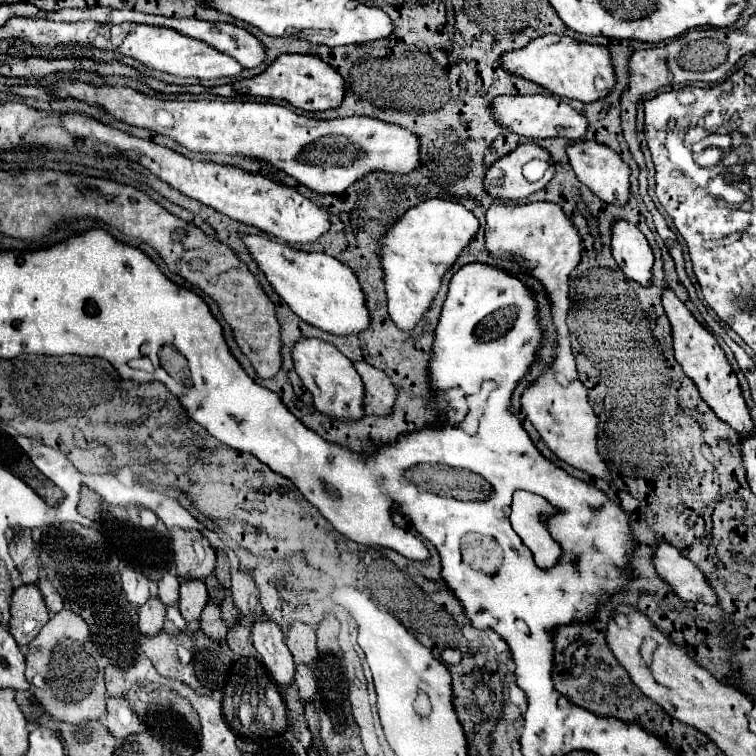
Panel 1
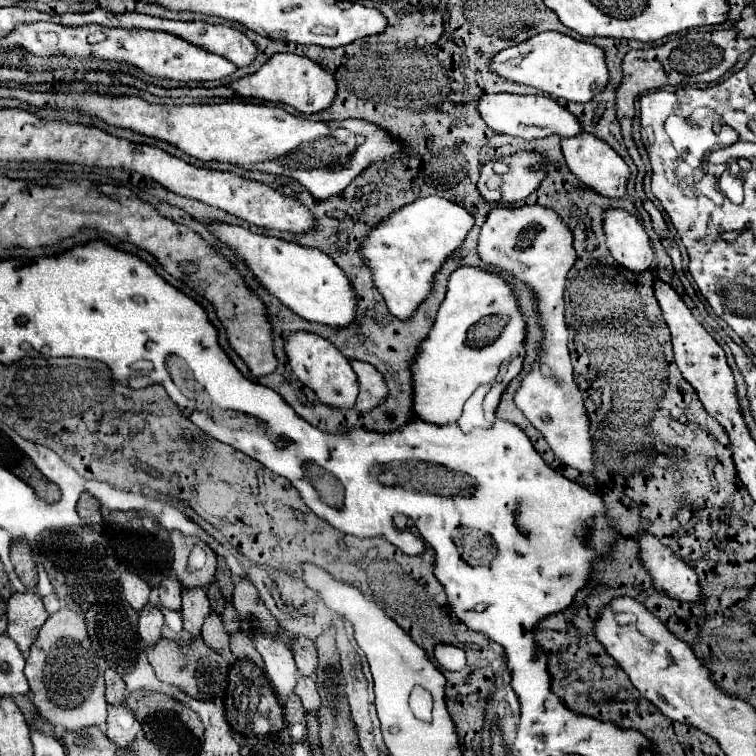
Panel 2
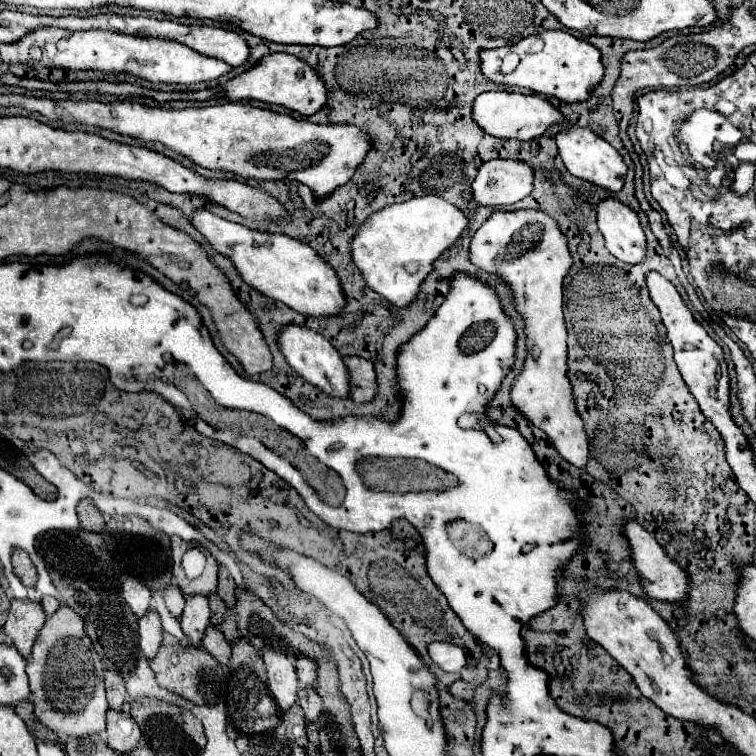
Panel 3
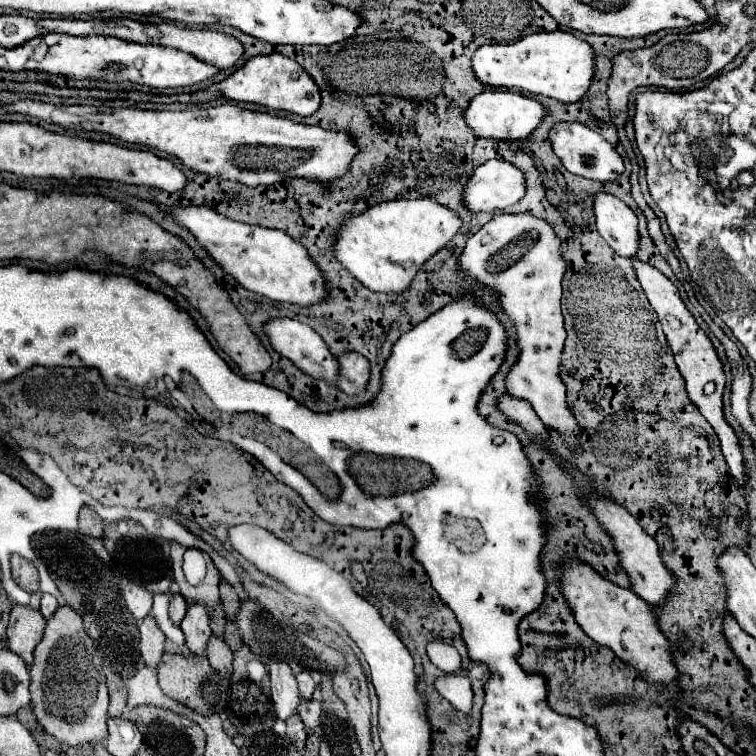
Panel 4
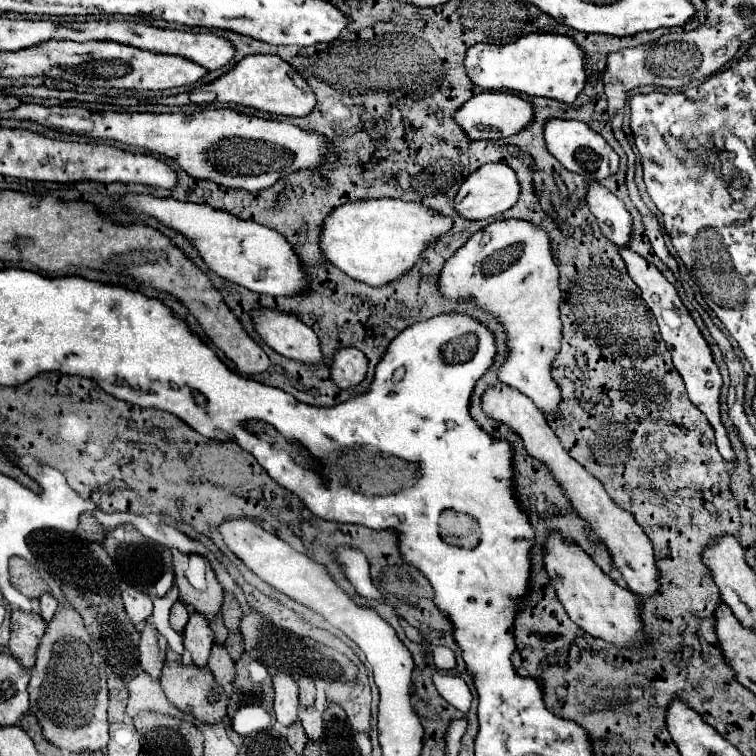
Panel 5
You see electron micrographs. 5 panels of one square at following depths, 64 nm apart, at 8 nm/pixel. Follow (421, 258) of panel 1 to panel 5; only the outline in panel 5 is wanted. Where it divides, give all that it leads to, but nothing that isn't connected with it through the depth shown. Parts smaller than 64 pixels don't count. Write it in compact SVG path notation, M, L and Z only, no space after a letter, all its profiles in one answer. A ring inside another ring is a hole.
M378 198L360 204L344 204L324 222L320 248L324 248L324 256L350 278L380 288L406 276L420 260L422 252L438 242L452 224L454 220L450 216L420 202Z

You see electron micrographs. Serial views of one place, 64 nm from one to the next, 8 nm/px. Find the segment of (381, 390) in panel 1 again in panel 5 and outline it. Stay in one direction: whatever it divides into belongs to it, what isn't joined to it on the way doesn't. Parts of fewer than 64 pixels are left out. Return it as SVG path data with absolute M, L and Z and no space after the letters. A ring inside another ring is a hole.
M340 348L334 354L330 376L338 388L356 388L368 370L368 358L358 348Z

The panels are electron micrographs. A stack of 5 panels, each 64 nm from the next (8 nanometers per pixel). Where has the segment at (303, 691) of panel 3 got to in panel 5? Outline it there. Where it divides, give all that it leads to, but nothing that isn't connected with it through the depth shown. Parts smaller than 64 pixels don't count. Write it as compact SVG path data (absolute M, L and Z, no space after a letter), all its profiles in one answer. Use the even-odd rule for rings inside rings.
M300 706L298 720L302 722L308 740L318 740L322 736L322 716L318 714L318 710L314 706L310 706L310 708Z

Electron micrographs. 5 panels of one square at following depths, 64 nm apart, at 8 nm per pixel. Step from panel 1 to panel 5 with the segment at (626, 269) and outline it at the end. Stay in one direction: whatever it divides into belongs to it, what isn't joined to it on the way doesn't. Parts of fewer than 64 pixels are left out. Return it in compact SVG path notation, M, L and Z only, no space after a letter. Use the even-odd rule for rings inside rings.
M590 180L586 200L590 212L598 220L602 234L620 250L628 248L632 236L632 216L626 210L624 202L618 196L614 196L610 190L606 190L602 184L598 184L596 180Z

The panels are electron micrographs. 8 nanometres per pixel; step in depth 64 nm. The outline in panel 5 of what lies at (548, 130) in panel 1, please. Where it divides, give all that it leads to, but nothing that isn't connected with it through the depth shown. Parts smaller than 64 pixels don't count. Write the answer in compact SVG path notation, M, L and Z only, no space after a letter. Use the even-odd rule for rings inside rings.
M482 92L474 98L470 98L458 112L456 112L456 124L464 128L464 132L470 136L470 140L492 140L492 138L508 138L524 128L528 128L534 122L534 106L520 98L518 94L508 92Z

